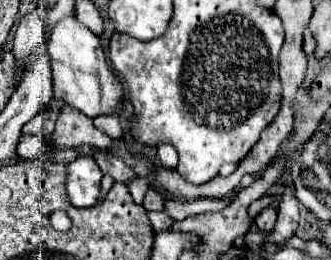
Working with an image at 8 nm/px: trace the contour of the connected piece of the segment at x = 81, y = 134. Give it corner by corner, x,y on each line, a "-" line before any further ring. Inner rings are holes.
67,106
59,114
55,130
45,138
43,154
49,154
51,148
69,150
69,148
79,148
83,144
93,144
97,148
107,150
113,146
113,138
109,138
101,130
97,130
89,116

